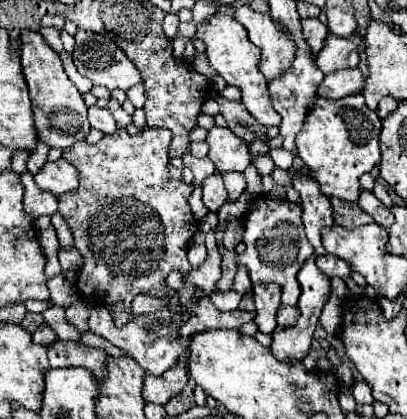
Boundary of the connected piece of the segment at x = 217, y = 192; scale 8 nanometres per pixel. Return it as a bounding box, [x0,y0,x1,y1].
[203,171,227,211]

